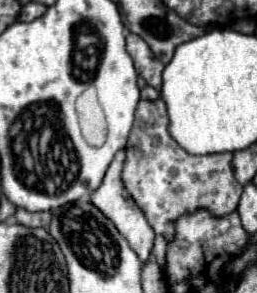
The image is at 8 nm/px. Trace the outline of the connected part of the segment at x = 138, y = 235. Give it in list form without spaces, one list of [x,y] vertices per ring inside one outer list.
[[[118,151],[118,155],[114,157],[112,165],[110,165],[108,171],[106,171],[106,177],[104,177],[102,185],[100,185],[98,191],[94,191],[94,195],[90,197],[90,203],[94,203],[94,205],[116,225],[116,229],[126,237],[126,241],[130,243],[130,247],[136,251],[138,259],[140,259],[142,263],[146,263],[148,257],[150,257],[150,253],[152,253],[152,247],[154,247],[154,237],[156,237],[156,233],[154,233],[154,229],[148,225],[148,221],[146,221],[146,217],[142,215],[140,207],[134,203],[134,199],[130,199],[130,195],[128,195],[126,189],[122,187],[120,173],[122,173],[124,157],[126,157],[124,151]]]

